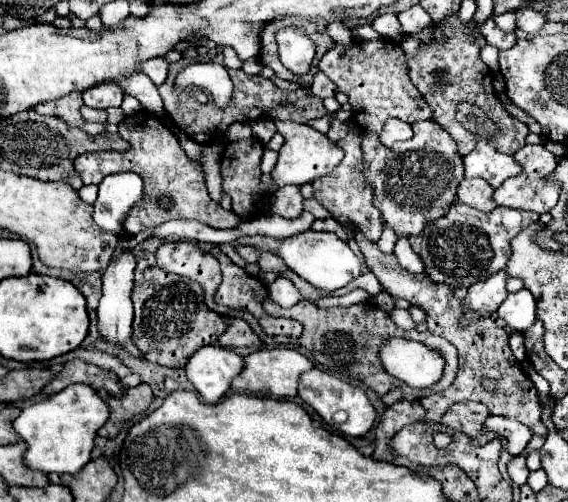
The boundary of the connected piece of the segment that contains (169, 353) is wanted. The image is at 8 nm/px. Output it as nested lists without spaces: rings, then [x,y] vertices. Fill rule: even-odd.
[[[148,237],[132,249],[138,265],[134,279],[134,323],[132,323],[132,341],[144,353],[144,357],[158,365],[180,367],[204,345],[218,345],[220,335],[226,331],[226,317],[214,313],[204,303],[204,291],[198,283],[166,273],[156,265],[156,249],[162,245],[162,239]]]

